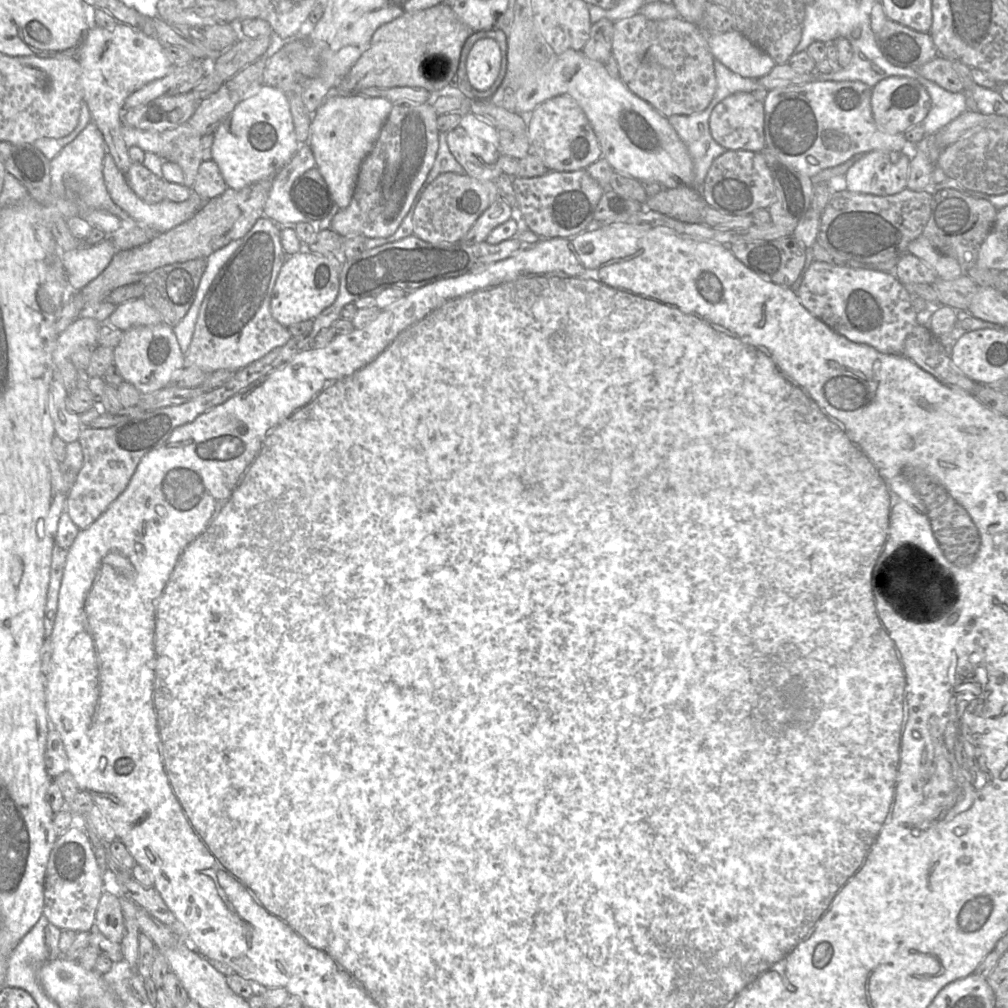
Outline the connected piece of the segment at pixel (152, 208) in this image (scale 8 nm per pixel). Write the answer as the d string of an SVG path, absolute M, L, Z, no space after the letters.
M106 153L103 159L103 179L105 187L113 200L113 202L123 209L137 224L145 225L155 231L164 233L165 231L174 228L183 222L192 218L207 202L207 199L201 198L196 193L183 201L174 202L164 199L163 201L155 204L147 203L140 199L128 186L124 175L117 168L113 158L110 154Z

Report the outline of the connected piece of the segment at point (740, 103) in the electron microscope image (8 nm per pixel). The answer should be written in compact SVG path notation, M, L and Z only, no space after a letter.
M748 92L734 93L714 107L709 127L713 139L727 150L761 152L765 147L764 104Z

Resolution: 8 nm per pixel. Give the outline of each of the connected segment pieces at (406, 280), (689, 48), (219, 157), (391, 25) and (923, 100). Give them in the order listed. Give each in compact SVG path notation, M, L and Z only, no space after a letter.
M411 235L393 243L385 244L370 250L365 250L359 256L352 259L347 259L343 263L340 272L340 288L336 299L330 306L325 308L313 319L311 331L302 336L308 336L310 339L315 339L315 337L317 337L323 329L329 328L336 320L340 319L341 310L345 305L354 303L360 298L375 297L383 290L389 288L402 289L408 293L435 281L461 276L470 272L474 268L485 267L500 260L504 260L512 256L520 249L524 249L526 246L531 245L533 244L522 244L518 239L515 238L502 241L495 245L489 244L487 241L472 245L467 245L462 242L429 243L416 237L415 235Z
M640 13L613 23L612 55L616 59L621 81L632 93L665 117L696 114L708 107L717 87L714 56L697 25L681 17L651 20Z
M267 85L239 102L213 136L212 160L218 165L227 187L235 190L264 178L275 178L300 147L285 94Z
M450 2L405 13L375 31L368 49L332 94L353 95L370 87L424 88L431 94L439 93L453 84L461 50L472 33L454 13Z
M892 76L881 80L872 88L871 110L876 125L889 134L903 134L907 129L921 124L931 107L926 89L916 80Z

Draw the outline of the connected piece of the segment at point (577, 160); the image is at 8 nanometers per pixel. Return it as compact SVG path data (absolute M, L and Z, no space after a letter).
M569 95L544 101L531 114L518 114L527 120L530 154L537 155L549 171L574 172L598 161L601 149L597 137L578 103Z

